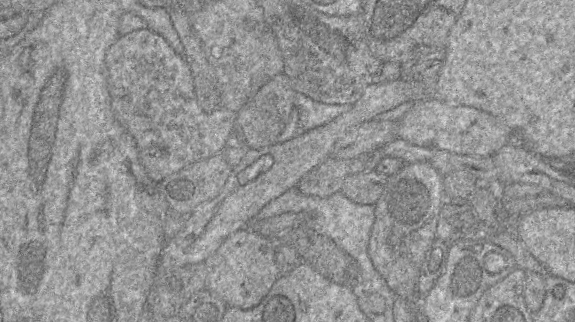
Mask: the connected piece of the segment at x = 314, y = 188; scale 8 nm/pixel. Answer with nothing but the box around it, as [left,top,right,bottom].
[297,157,349,198]

